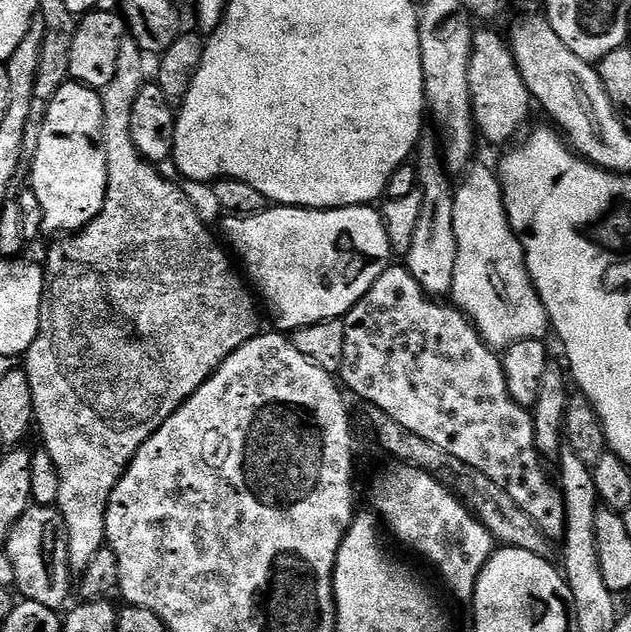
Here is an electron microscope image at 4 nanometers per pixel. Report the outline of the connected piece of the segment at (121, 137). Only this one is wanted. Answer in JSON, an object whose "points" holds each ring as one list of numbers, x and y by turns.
{"points":[[127,37,120,44,120,57,116,60,116,76,103,90,100,91,104,104,104,140,102,147,106,153,106,199,104,208,86,227,73,236,63,237,50,250,50,255,44,261,46,287,42,293,42,311,40,312,40,328,36,332,36,340,32,340,29,350,24,355,24,369,28,376,28,384,32,384,32,404,34,405,34,420,36,430,42,433,41,445,52,456,52,464,56,464,56,472,60,476,60,496,56,508,66,522,68,532,68,548,70,549,70,564,75,571,84,572,93,563,94,557,103,553,106,541,106,509,110,497,118,481,124,476,130,461,136,452,152,435,159,430,176,411,190,399,248,340,258,337,258,306,255,295,248,285,247,279,236,269,227,247,214,239,209,225,196,216,196,208,186,199,185,189,181,185,169,182,161,174,155,163,148,162,140,156,136,144,132,144,132,110,136,96,148,83,146,77,147,55,138,46,137,40]]}

